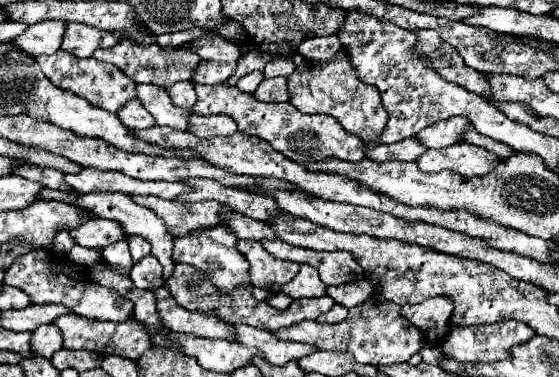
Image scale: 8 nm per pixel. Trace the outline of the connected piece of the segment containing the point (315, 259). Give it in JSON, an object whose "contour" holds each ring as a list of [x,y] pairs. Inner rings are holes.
{"contour":[[[262,240],[260,242],[274,258],[290,260],[298,264],[310,264],[318,270],[320,280],[326,286],[338,286],[346,282],[354,282],[362,278],[362,270],[352,258],[350,252],[316,252],[310,248],[296,248],[292,244],[284,244],[284,240]]]}

